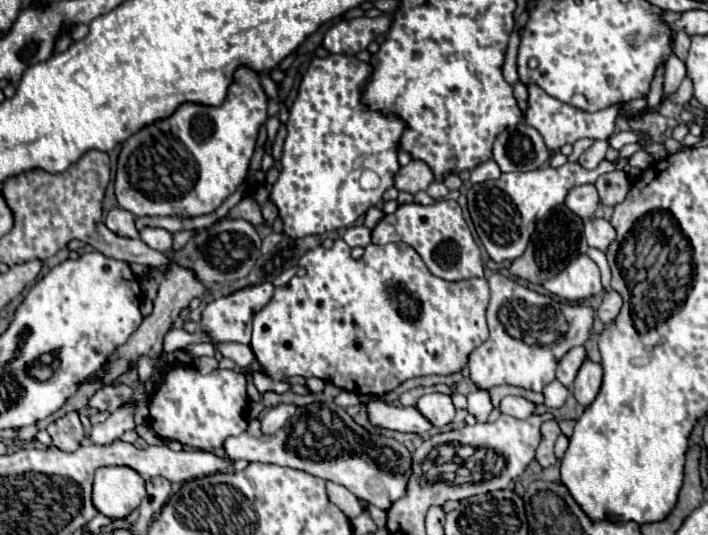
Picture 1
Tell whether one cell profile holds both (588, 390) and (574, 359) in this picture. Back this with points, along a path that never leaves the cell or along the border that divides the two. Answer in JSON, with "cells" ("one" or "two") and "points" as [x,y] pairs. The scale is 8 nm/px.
{"cells":"two","points":[[570,390],[582,364],[585,364],[585,361],[589,359]]}

